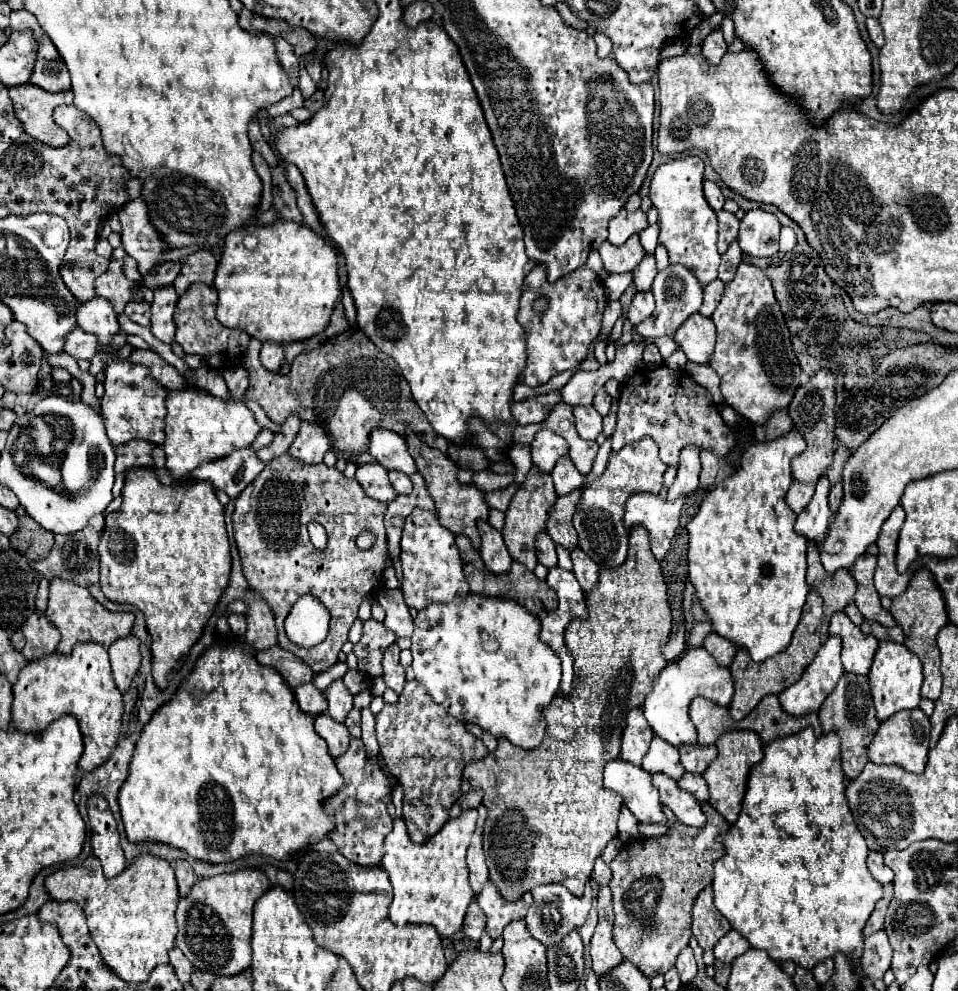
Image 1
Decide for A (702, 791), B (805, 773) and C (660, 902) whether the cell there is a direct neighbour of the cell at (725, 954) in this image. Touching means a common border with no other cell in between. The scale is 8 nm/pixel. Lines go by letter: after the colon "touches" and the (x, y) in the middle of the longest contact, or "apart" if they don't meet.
A: apart
B: touches (742, 936)
C: apart

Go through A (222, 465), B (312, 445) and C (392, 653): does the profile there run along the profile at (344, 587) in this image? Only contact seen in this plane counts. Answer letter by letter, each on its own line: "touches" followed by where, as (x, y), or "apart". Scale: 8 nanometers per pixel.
A: touches (250, 482)
B: touches (302, 463)
C: apart

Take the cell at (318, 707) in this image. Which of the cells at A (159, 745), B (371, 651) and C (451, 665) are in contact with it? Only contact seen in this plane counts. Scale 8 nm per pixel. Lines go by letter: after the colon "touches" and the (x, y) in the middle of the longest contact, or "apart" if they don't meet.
A: touches (299, 707)
B: apart
C: apart

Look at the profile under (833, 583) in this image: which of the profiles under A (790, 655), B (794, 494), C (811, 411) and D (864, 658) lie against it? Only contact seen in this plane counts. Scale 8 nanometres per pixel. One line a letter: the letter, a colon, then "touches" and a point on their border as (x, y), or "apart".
A: touches (821, 605)
B: apart
C: apart
D: touches (832, 616)

